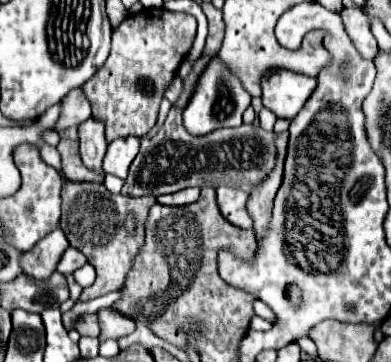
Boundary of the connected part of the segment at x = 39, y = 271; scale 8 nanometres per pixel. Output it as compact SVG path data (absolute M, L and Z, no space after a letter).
M58 226L46 238L42 238L34 250L22 254L22 270L32 278L50 278L50 274L56 272L56 266L66 248L66 234Z

